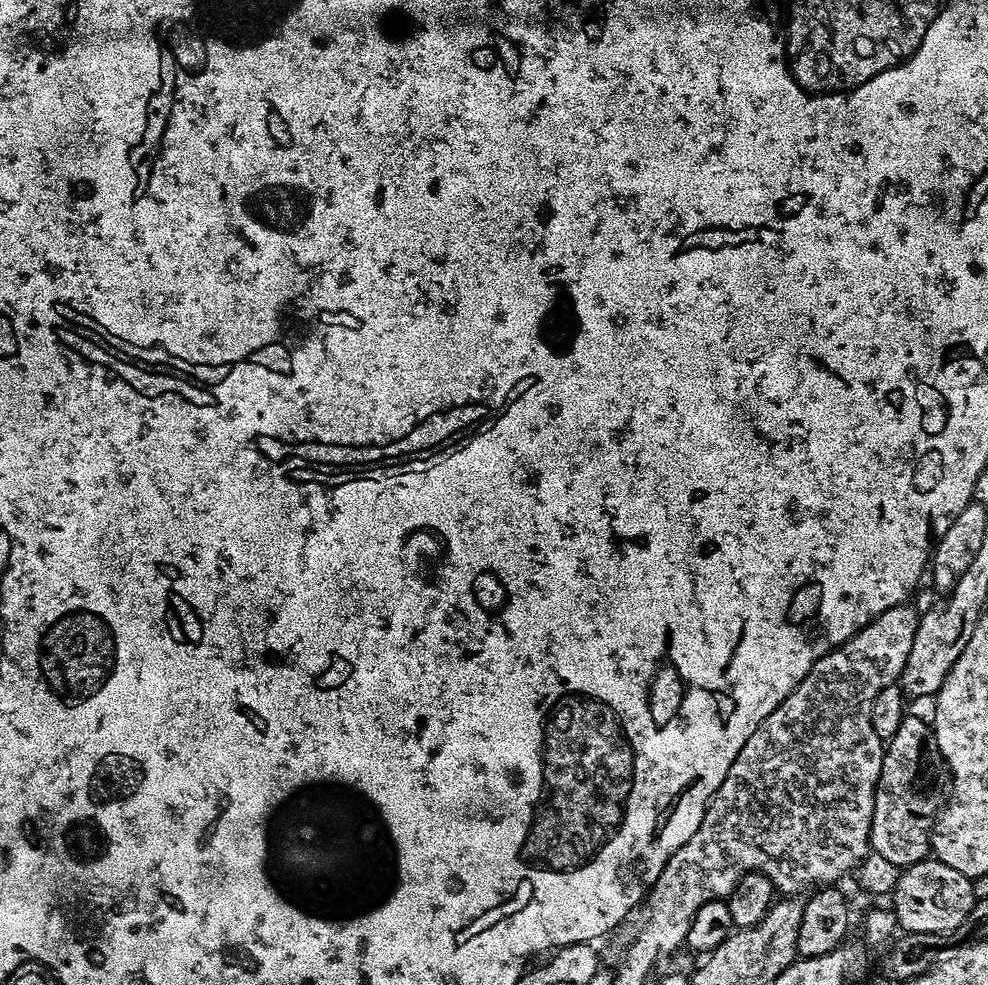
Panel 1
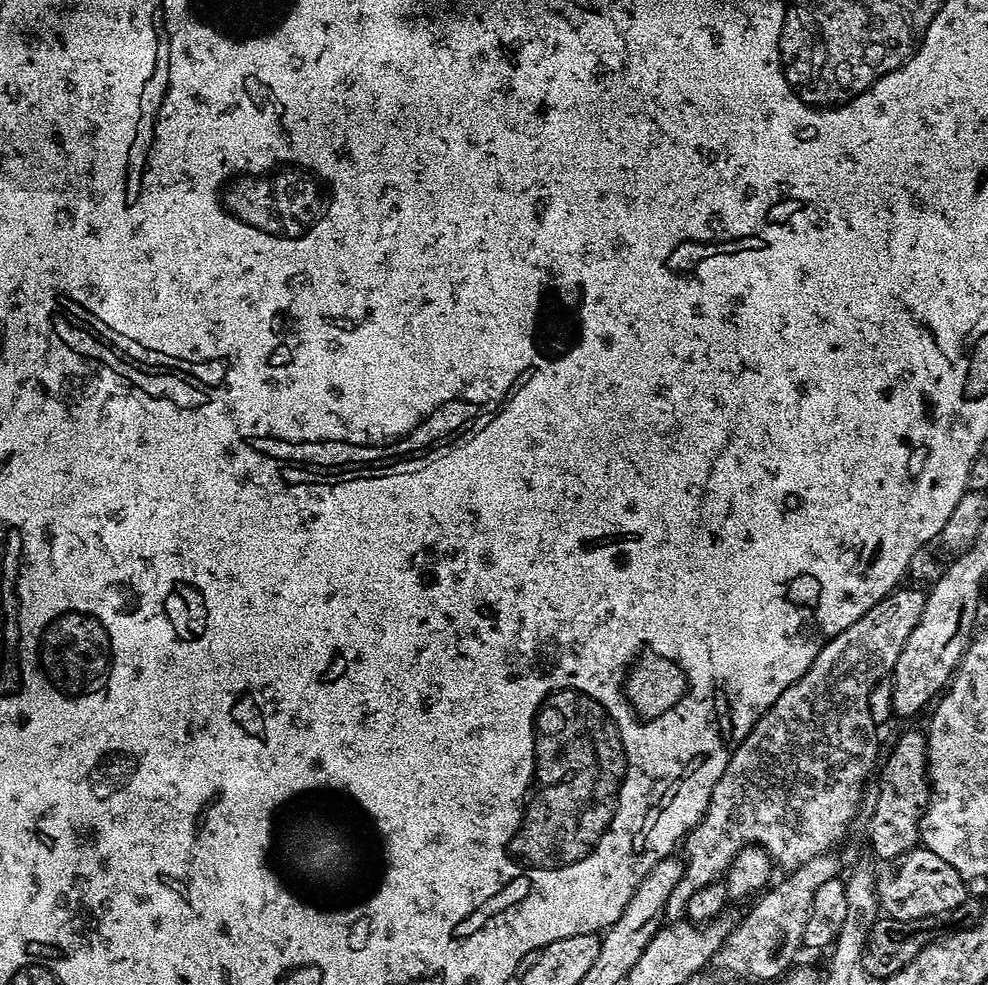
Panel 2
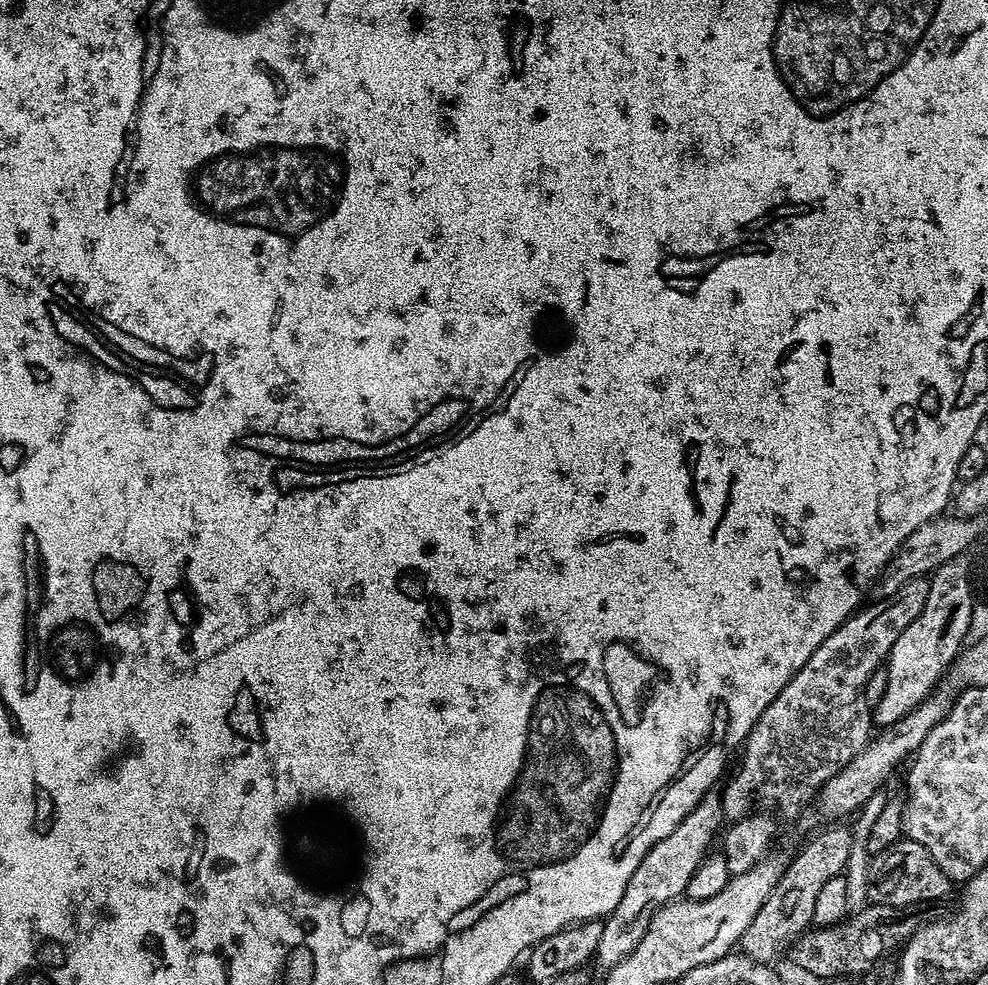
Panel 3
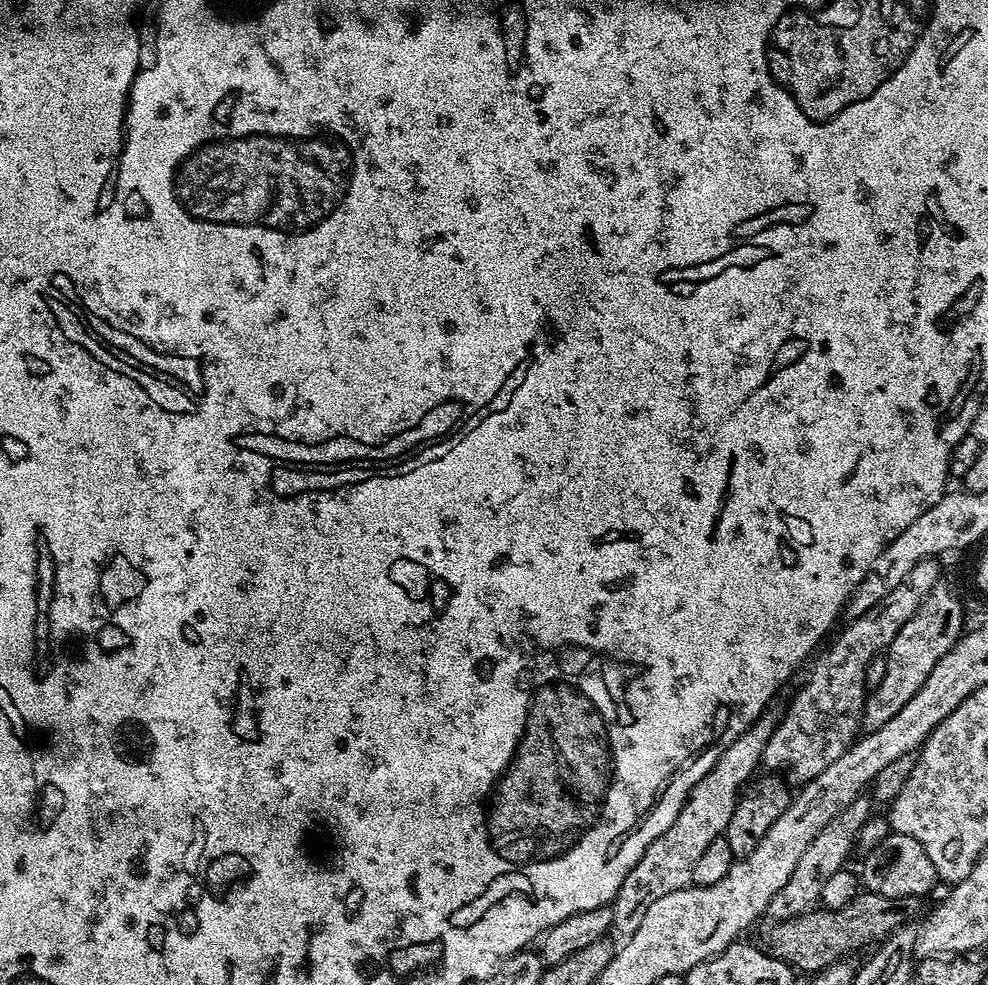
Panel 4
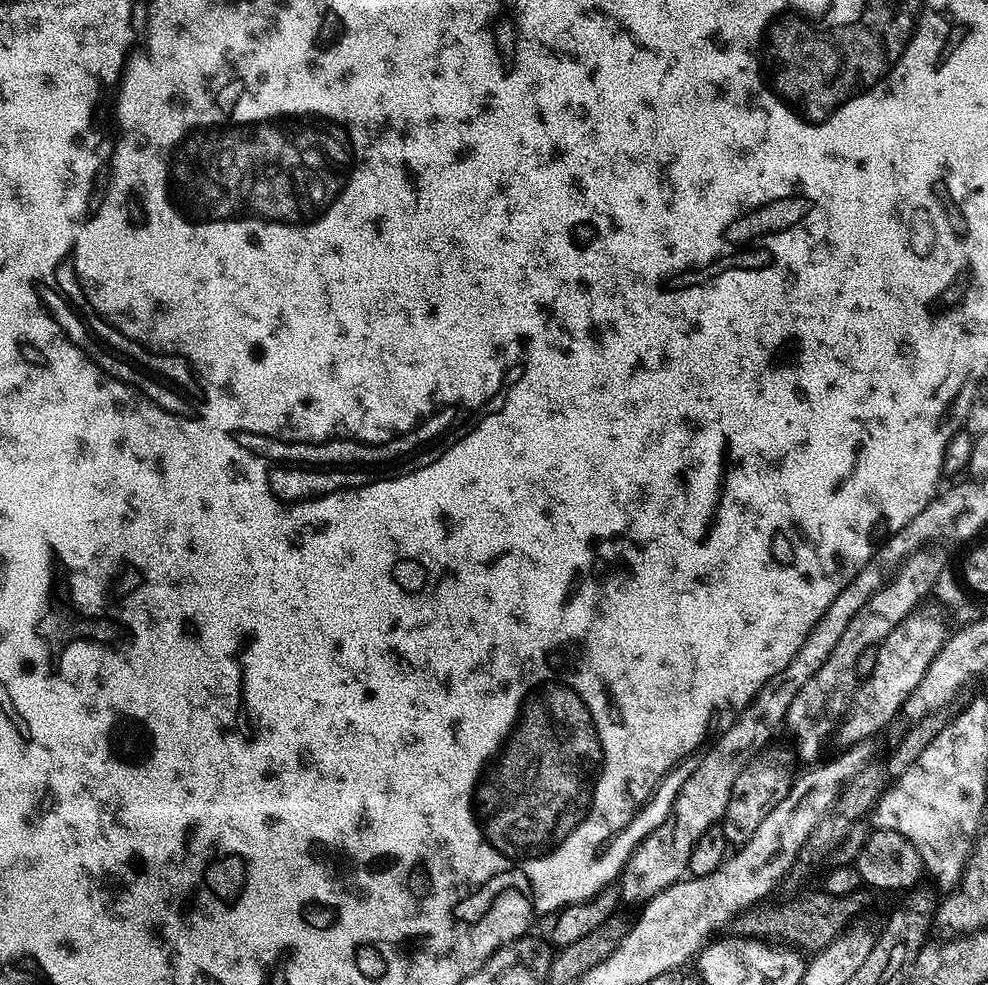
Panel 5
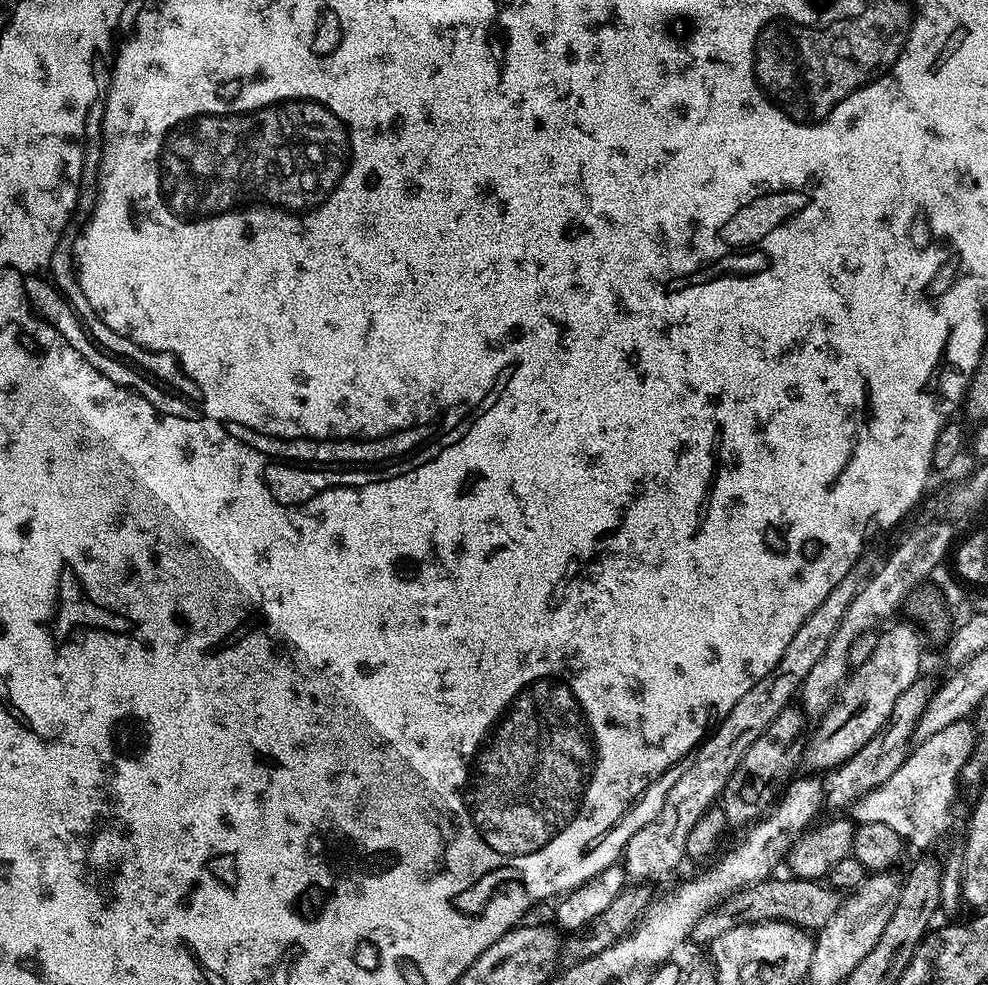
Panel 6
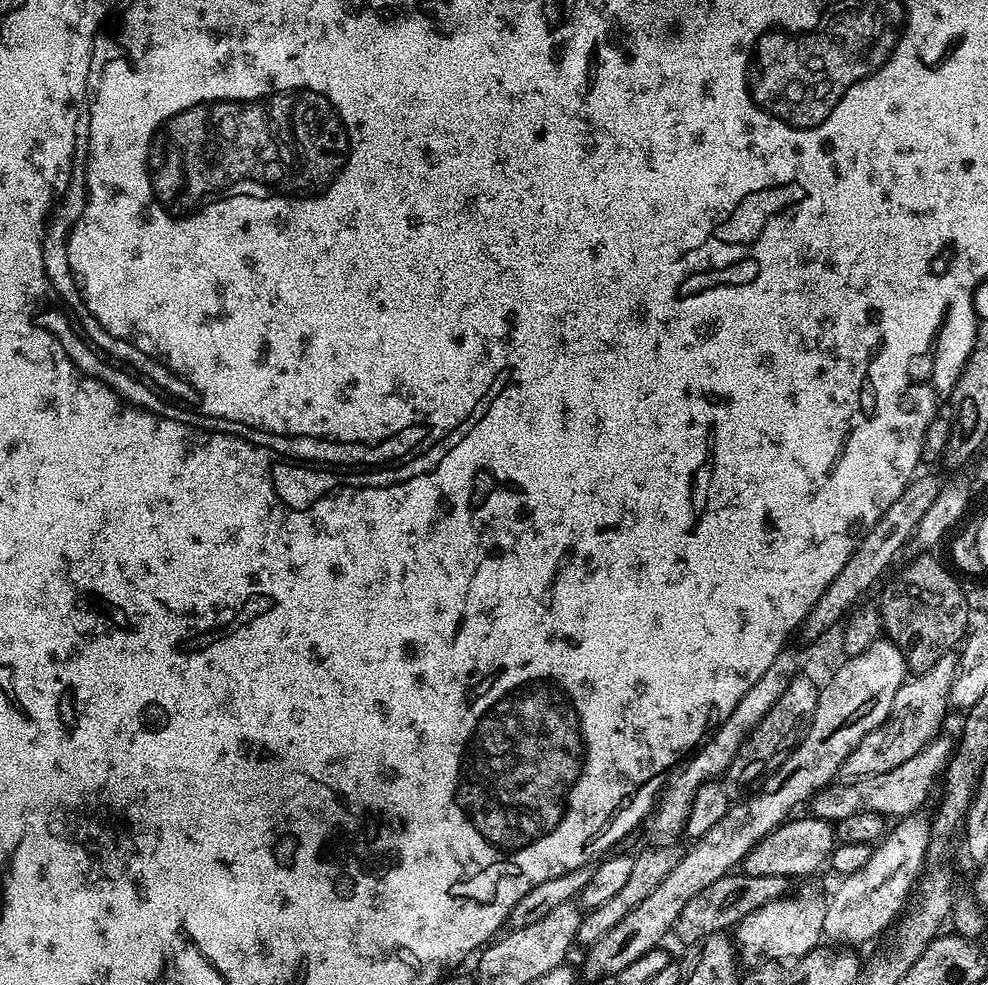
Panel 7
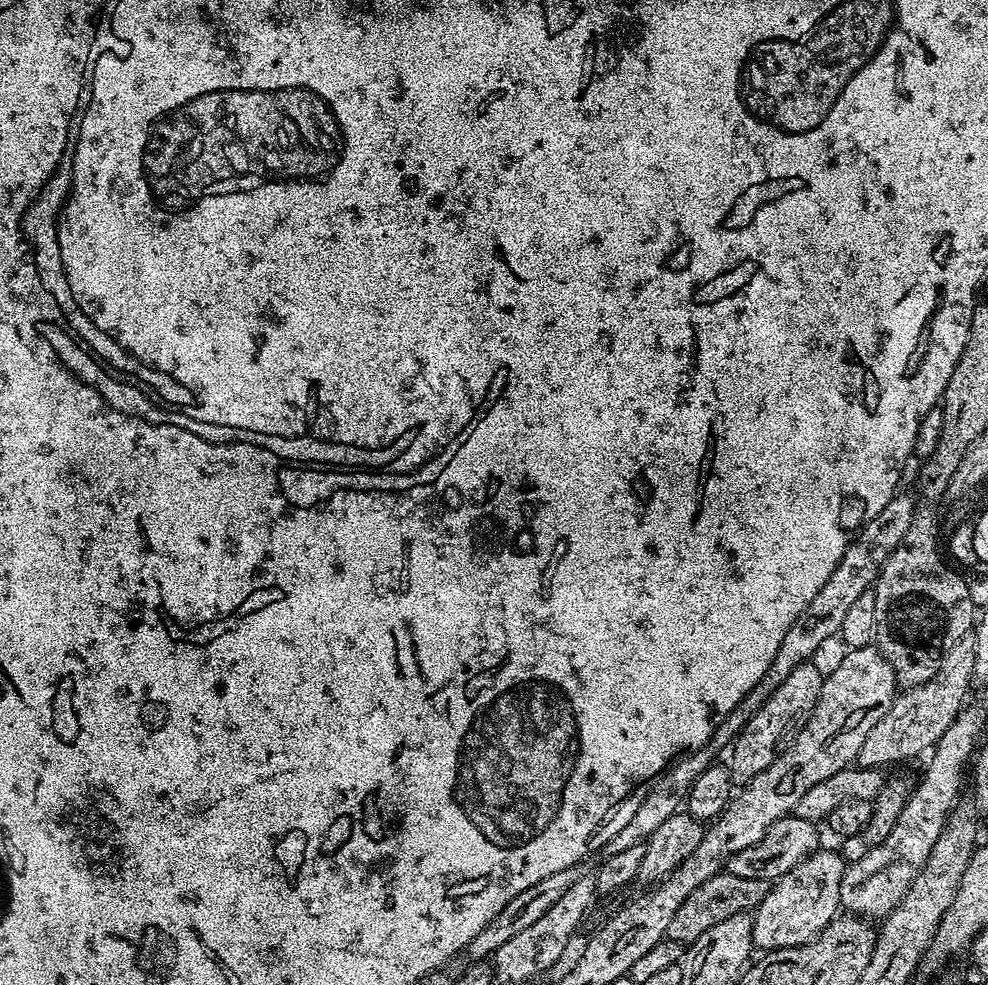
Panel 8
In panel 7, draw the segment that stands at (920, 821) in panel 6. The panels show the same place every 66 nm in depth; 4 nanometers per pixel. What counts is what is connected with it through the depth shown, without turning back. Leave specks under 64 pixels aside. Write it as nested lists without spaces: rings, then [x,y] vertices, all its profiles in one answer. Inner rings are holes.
[[[937,738],[931,740],[921,752],[914,754],[914,758],[906,758],[906,762],[902,762],[902,766],[894,766],[894,770],[886,770],[886,774],[861,776],[853,779],[851,782],[833,782],[827,784],[825,788],[820,789],[819,792],[812,795],[810,801],[811,815],[816,816],[818,819],[839,822],[842,818],[848,818],[850,814],[858,814],[859,812],[876,812],[879,816],[885,818],[903,818],[919,813],[921,811],[920,803],[931,794],[932,787],[935,784],[937,787],[938,777],[943,773],[948,762],[948,757],[953,755],[953,752],[953,741],[950,742],[943,740],[943,738]]]

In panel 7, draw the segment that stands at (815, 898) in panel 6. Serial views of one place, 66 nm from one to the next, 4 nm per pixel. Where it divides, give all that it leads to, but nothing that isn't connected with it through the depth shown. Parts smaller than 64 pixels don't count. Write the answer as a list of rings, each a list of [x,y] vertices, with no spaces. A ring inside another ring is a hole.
[[[729,874],[718,878],[718,882],[706,886],[686,906],[682,906],[682,914],[678,914],[675,935],[680,935],[686,943],[695,945],[705,940],[710,934],[735,929],[746,914],[766,906],[766,902],[779,900],[781,896],[789,891],[789,881],[782,876],[752,877],[745,874]]]

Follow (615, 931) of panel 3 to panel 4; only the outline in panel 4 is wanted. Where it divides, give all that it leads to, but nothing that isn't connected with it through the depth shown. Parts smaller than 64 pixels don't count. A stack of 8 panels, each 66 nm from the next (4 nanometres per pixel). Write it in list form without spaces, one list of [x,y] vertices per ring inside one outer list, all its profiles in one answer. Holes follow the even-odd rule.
[[[772,710],[761,712],[757,720],[721,752],[716,765],[696,783],[678,818],[674,818],[674,826],[658,837],[642,854],[630,874],[626,874],[620,893],[610,905],[613,929],[617,933],[620,931],[621,937],[627,938],[636,933],[638,926],[642,926],[641,913],[658,902],[658,898],[666,898],[666,894],[674,894],[674,890],[682,890],[692,884],[692,871],[698,863],[698,857],[706,851],[710,842],[714,842],[714,838],[723,836],[727,830],[742,789],[753,779],[757,771],[755,768],[761,767],[766,742],[770,742],[777,723],[778,716]]]

